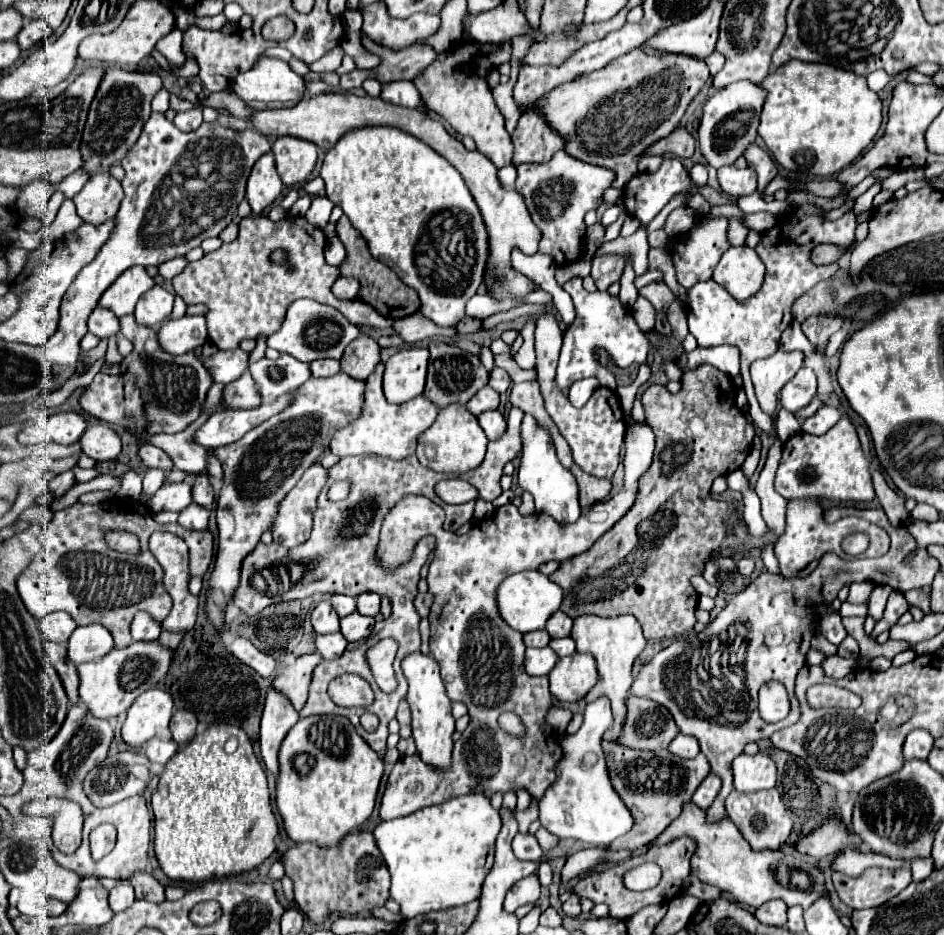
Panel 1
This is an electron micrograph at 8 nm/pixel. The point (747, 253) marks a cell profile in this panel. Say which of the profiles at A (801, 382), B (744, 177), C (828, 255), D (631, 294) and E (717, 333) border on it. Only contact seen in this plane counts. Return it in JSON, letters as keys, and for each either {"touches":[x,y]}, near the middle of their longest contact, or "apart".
{"A":"apart","B":"apart","C":"apart","D":"apart","E":{"touches":[754,293]}}

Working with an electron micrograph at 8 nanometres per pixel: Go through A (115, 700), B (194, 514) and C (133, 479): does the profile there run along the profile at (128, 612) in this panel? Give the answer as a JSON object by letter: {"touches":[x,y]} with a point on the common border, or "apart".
{"A":{"touches":[124,647]},"B":{"touches":[190,529]},"C":{"touches":[127,497]}}

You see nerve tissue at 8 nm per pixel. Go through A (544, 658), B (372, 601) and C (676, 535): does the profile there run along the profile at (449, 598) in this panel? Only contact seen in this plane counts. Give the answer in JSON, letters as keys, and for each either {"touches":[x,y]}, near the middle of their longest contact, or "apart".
{"A":{"touches":[525,668]},"B":"apart","C":{"touches":[615,522]}}

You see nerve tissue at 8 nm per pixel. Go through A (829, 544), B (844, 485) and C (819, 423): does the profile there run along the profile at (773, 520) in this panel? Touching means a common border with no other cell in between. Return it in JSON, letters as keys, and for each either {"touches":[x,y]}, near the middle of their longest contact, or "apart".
{"A":{"touches":[785,519]},"B":{"touches":[774,476]},"C":"apart"}

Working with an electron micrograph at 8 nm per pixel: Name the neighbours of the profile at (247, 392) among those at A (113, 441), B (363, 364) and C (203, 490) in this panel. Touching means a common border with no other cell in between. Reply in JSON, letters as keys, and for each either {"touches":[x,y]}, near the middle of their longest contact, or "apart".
{"A":"apart","B":"apart","C":"apart"}

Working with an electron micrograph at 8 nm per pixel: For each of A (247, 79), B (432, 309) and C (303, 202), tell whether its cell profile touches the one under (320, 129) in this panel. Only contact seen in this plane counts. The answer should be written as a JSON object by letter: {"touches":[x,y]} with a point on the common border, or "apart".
{"A":{"touches":[292,103]},"B":{"touches":[449,163]},"C":"apart"}

